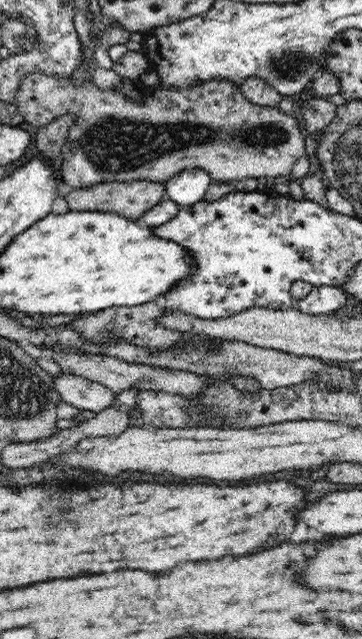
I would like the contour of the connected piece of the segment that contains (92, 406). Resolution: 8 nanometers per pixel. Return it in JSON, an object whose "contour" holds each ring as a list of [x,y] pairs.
{"contour":[[[70,372],[55,375],[51,380],[61,399],[79,410],[102,411],[110,407],[117,396],[105,385]]]}

